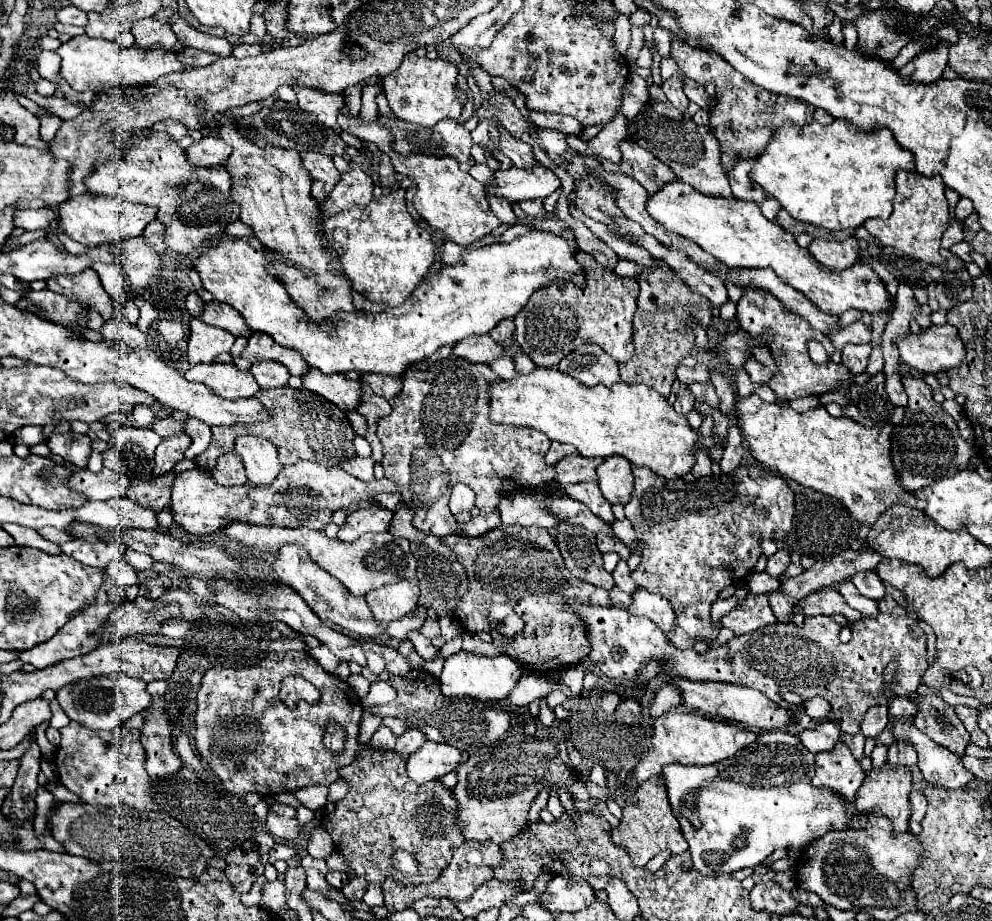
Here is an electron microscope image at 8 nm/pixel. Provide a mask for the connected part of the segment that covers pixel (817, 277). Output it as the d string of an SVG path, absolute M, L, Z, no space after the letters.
M674 181L664 185L656 195L648 199L648 213L668 231L698 243L706 253L728 267L770 267L784 283L796 291L802 291L818 309L828 315L840 317L848 309L866 311L870 315L894 311L894 299L888 295L886 285L870 265L858 261L844 271L828 271L828 267L820 267L820 263L812 259L810 251L800 247L794 235L782 225L776 221L770 223L756 203L740 201L736 197L710 197L696 191L688 183Z

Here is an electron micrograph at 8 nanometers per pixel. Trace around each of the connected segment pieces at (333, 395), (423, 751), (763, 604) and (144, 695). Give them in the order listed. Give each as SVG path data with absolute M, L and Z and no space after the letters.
M310 369L310 373L304 375L302 381L308 391L314 391L324 399L336 403L342 411L354 411L362 403L362 383L348 381L342 373L324 375L322 371Z
M426 741L420 747L420 751L408 757L408 763L406 763L408 777L420 785L440 779L442 775L454 771L460 759L462 759L462 751L458 747Z
M750 593L740 607L730 611L720 619L722 627L734 631L734 635L748 635L760 627L776 623L776 615L770 609L766 595L754 595Z
M102 675L84 681L76 681L68 687L56 691L56 699L64 713L90 729L116 729L132 715L144 711L152 703L152 695L146 691L146 683L142 679L126 677L126 675Z

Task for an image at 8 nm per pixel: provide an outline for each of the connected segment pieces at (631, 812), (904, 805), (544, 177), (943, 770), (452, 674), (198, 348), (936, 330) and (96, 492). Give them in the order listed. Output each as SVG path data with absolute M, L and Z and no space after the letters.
M660 775L644 781L636 789L636 801L626 801L622 805L622 821L616 829L612 829L612 841L628 849L632 863L644 867L656 853L662 849L670 849L672 853L682 853L688 849L688 843L680 831L680 825L672 813L664 779Z
M890 765L884 767L872 767L860 787L860 795L856 795L856 807L860 811L876 811L880 815L886 815L896 833L908 831L908 819L910 819L910 791L912 791L912 771L906 765Z
M512 167L508 171L496 171L492 181L486 185L486 197L504 197L510 201L526 201L526 199L544 199L550 193L554 193L560 187L560 179L546 167L536 167L536 169L518 169Z
M896 723L894 739L910 739L918 753L918 767L928 783L942 785L946 789L960 789L974 781L974 775L962 767L956 753L934 743L924 733L920 733L914 723Z
M458 651L456 655L450 655L444 661L444 669L440 675L440 689L444 697L474 697L480 701L496 701L504 699L510 695L510 691L518 685L518 679L526 673L528 669L508 657L508 655L498 655L498 657L482 657L482 655L472 655L466 651Z
M202 319L190 321L190 341L188 341L188 363L196 365L202 361L212 361L220 353L230 351L234 345L234 337L220 327L212 327Z
M950 323L932 325L920 335L900 339L900 359L920 373L938 373L960 367L966 357L966 347L958 329Z
M88 469L74 471L72 487L76 491L88 493L90 501L96 499L112 499L112 497L124 497L132 479L128 475L116 473L112 469L104 469L100 473L92 473Z

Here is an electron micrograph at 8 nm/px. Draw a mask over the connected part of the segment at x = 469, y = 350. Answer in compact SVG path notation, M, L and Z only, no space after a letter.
M476 335L476 337L468 337L468 339L460 341L454 347L452 355L468 359L472 363L490 363L494 359L504 357L506 349L500 343L496 343L494 339L490 339L488 335Z

